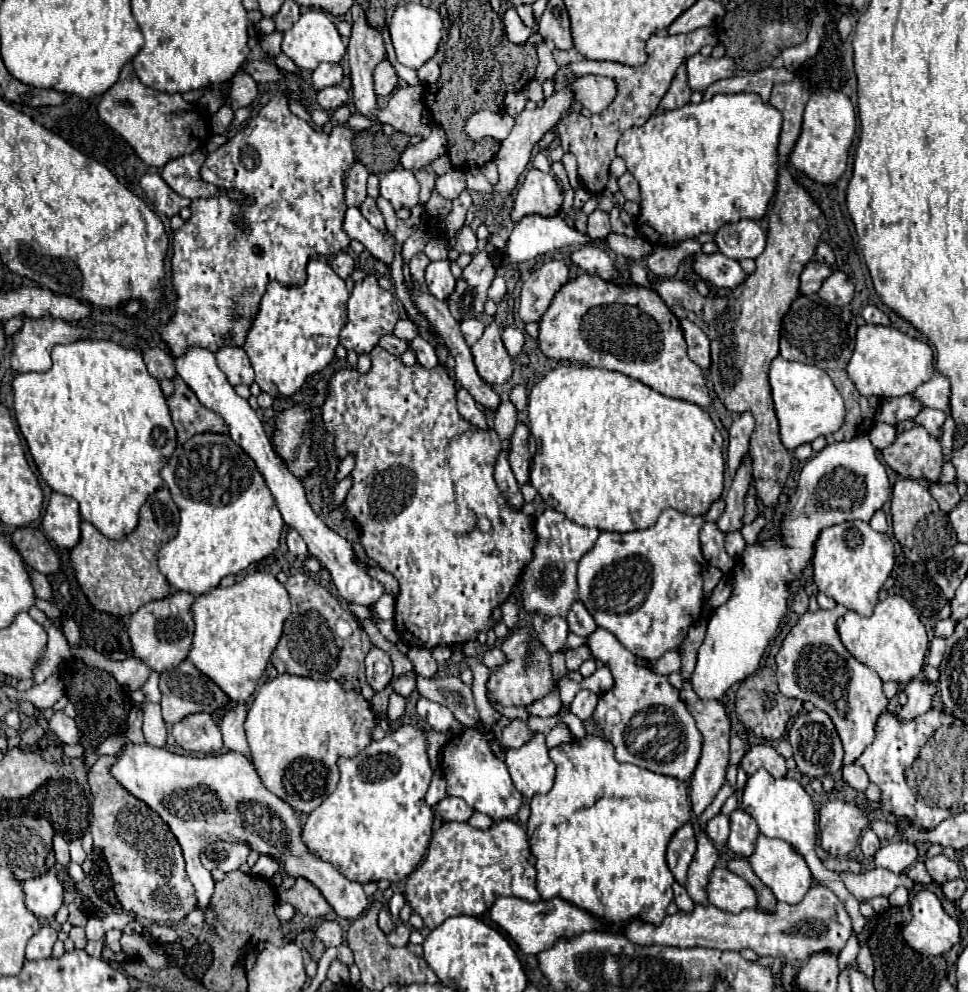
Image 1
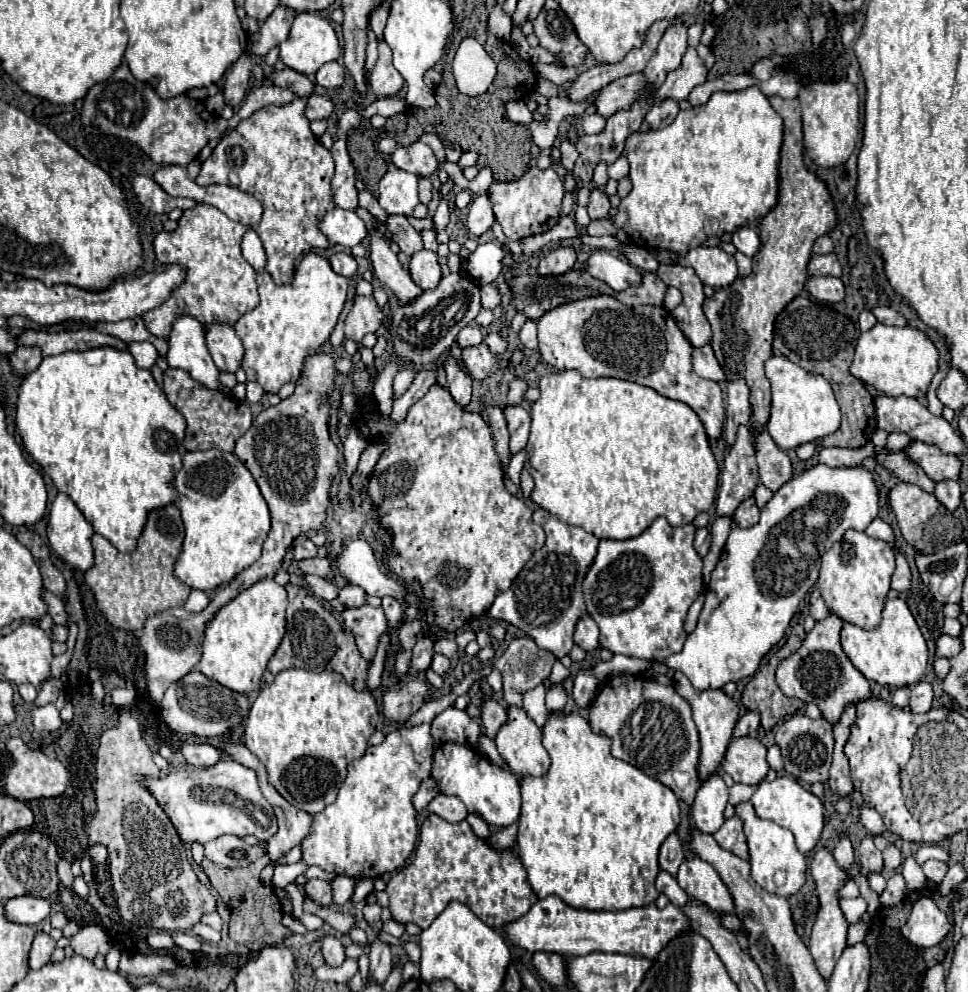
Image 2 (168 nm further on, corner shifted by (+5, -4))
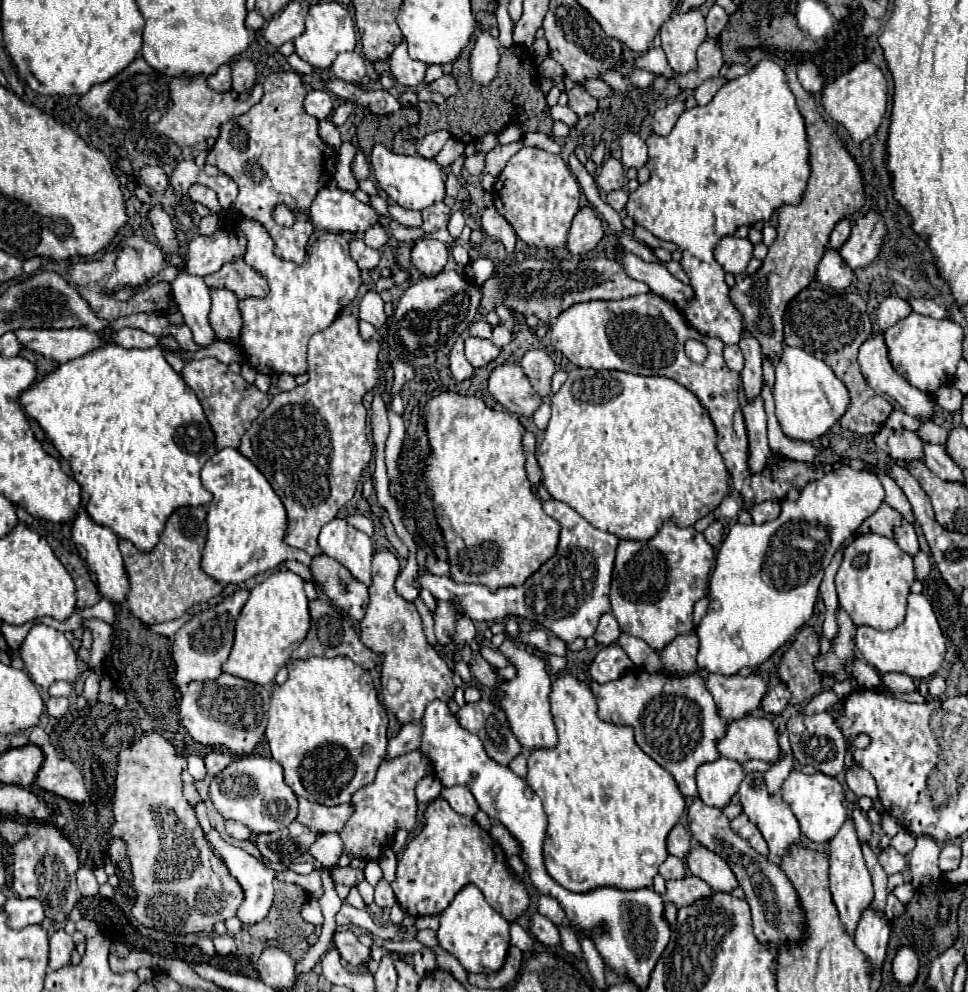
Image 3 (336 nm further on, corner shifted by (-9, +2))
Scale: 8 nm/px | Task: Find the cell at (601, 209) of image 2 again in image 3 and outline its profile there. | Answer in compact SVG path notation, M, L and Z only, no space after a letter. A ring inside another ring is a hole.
M609 157L603 165L601 171L597 175L597 185L603 191L613 191L613 189L621 189L625 183L625 167L619 159Z

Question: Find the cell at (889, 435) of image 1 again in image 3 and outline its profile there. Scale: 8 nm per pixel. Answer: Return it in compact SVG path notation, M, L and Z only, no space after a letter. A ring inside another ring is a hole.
M925 421L917 433L921 439L927 439L929 443L945 443L949 437L949 431L945 427L939 427L931 421Z

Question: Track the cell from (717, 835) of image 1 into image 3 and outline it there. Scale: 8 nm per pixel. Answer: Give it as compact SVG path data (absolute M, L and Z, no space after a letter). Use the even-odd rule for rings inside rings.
M719 757L711 763L703 763L697 767L699 797L707 805L723 809L739 789L741 779L743 779L741 763L733 759Z

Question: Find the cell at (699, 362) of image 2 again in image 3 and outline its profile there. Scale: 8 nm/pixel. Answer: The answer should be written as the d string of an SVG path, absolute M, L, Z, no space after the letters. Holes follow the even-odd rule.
M725 345L725 351L723 351L723 357L725 357L725 363L727 367L731 367L733 371L741 371L743 369L743 353L739 349L739 345Z

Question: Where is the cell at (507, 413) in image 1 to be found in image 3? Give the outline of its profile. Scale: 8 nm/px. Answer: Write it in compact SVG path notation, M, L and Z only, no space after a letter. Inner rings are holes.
M533 349L533 351L527 351L523 355L521 367L525 369L527 377L531 379L533 389L541 397L547 397L551 393L551 379L553 379L553 373L555 373L553 359L545 351Z

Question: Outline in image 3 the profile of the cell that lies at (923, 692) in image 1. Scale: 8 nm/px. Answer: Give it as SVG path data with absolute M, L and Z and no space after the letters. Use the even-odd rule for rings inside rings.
M933 675L931 679L927 679L927 687L929 687L929 693L933 697L943 697L945 695L945 679L941 675Z

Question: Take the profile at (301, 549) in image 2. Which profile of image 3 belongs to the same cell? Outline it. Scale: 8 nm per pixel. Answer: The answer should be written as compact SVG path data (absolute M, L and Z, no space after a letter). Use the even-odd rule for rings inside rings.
M345 519L329 521L319 535L319 547L325 555L339 559L359 581L371 583L371 537L363 531L349 527Z

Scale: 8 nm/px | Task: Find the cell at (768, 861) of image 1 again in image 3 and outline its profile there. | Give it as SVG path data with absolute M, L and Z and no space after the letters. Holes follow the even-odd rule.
M783 731L781 733L781 739L779 739L779 747L781 747L781 761L779 763L773 763L767 771L759 773L759 771L751 771L751 773L745 773L741 785L739 785L739 801L741 801L741 807L743 807L743 813L749 817L749 821L753 825L759 827L759 831L763 833L767 845L769 845L769 859L773 863L781 863L781 857L791 849L791 845L795 843L801 843L801 829L799 829L799 823L793 815L793 811L789 809L789 805L783 801L781 797L781 787L783 787L783 781L787 779L787 775L791 773L793 769L793 755L791 755L791 745L789 745L789 737L787 733Z

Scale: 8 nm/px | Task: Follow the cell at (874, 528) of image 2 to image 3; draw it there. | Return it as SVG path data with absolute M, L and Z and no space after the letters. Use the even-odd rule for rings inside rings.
M903 521L903 527L899 527L899 531L895 531L895 539L897 539L899 547L901 547L905 553L909 553L911 557L917 555L919 543L917 543L917 535L915 535L913 525L909 525L907 521Z

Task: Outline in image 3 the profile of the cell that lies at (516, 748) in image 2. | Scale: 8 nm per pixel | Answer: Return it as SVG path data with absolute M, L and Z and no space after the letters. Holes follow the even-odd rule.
M505 639L499 647L499 651L511 661L511 665L517 669L517 677L511 681L501 681L499 689L499 707L505 711L507 721L511 725L513 735L519 739L523 749L531 751L535 747L555 747L557 731L549 709L549 693L551 693L551 673L547 669L547 661L533 655L527 649L521 649L515 645L515 641Z

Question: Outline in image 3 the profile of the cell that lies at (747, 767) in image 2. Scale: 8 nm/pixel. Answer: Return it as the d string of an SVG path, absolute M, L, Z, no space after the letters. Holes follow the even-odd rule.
M745 715L727 725L725 735L715 743L721 757L745 763L749 759L777 761L779 745L777 731L767 717Z

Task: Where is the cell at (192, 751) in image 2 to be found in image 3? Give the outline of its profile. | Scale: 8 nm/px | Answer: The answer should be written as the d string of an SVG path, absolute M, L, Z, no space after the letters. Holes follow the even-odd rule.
M215 749L205 755L205 765L207 765L207 771L209 771L211 775L221 773L231 761L233 761L233 759L231 759L229 753L221 753L221 751L215 751Z

